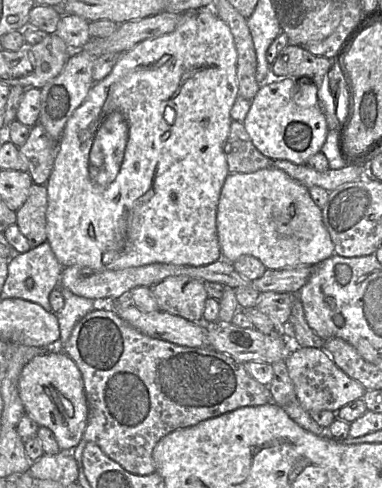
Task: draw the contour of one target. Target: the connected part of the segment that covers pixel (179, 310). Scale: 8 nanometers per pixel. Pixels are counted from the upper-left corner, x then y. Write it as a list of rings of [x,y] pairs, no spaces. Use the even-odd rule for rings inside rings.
[[[171,276],[152,287],[159,310],[194,323],[203,323],[208,295],[205,283],[189,276]]]

